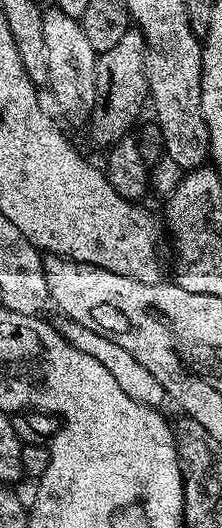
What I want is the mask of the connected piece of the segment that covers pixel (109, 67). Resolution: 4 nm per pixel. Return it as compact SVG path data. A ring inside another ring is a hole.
M128 30L117 46L98 53L95 62L95 107L89 113L89 121L96 142L102 146L110 146L128 135L140 119L138 116L143 112L143 104L145 108L148 103L146 54L143 36L137 30Z

